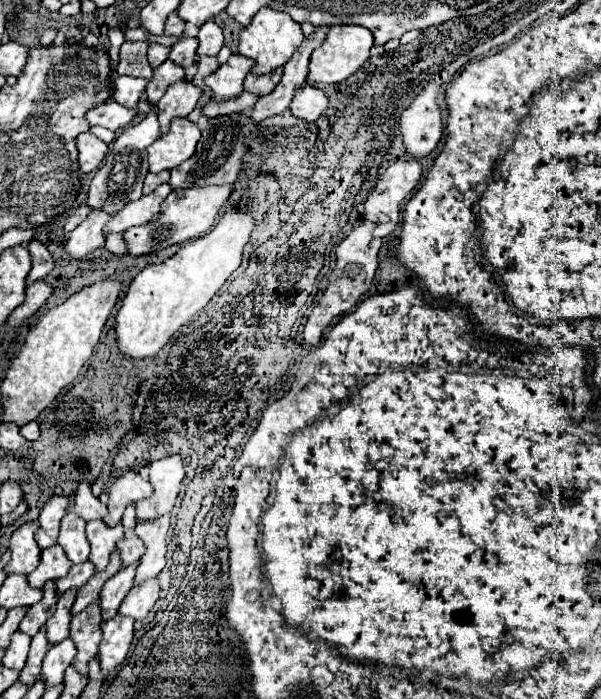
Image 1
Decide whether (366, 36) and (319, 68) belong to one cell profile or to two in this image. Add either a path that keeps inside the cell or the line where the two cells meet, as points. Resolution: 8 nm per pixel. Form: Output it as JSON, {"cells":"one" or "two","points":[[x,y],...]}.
{"cells":"one","points":[[340,49]]}

